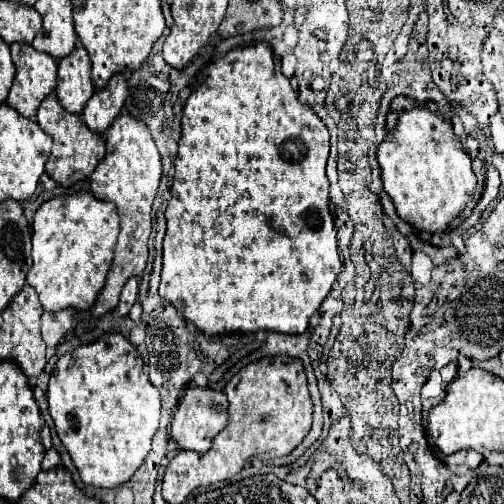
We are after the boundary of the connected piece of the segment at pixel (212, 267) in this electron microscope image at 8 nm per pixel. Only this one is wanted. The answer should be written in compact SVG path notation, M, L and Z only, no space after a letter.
M253 43L249 47L233 47L223 59L205 67L205 81L199 81L189 95L183 117L181 117L181 139L179 153L175 157L175 181L171 185L171 201L165 209L167 233L163 239L163 271L161 271L161 291L159 295L169 299L179 315L193 321L199 331L209 335L229 335L229 333L253 333L257 329L269 329L285 335L305 333L309 327L309 317L319 309L325 295L331 291L341 269L337 253L337 231L329 211L329 179L325 175L325 165L329 157L329 131L325 123L309 109L299 103L289 79L275 69L275 55L269 43Z

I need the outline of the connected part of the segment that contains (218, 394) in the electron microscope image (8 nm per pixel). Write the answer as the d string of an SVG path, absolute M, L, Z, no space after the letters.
M187 387L183 397L177 403L177 411L175 411L175 419L171 421L171 437L177 443L179 449L191 449L191 451L199 451L205 453L215 435L227 425L227 397L223 391L215 391L215 389L201 389L201 387Z

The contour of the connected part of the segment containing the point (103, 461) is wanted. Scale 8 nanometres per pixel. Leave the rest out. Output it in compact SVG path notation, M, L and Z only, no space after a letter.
M107 333L99 341L81 345L73 353L63 355L51 373L47 403L55 421L57 435L71 455L81 481L87 485L103 489L123 485L143 465L151 451L151 439L159 427L159 391L147 379L141 355L121 333Z

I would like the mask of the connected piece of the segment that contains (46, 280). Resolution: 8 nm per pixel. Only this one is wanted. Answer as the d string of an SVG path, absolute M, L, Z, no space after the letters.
M73 193L65 197L55 197L45 201L33 221L33 265L27 273L27 283L37 291L39 301L45 311L57 313L61 309L89 311L97 301L99 291L105 285L107 271L113 261L113 249L119 235L119 217L115 217L115 207L107 201L99 201L89 193Z

